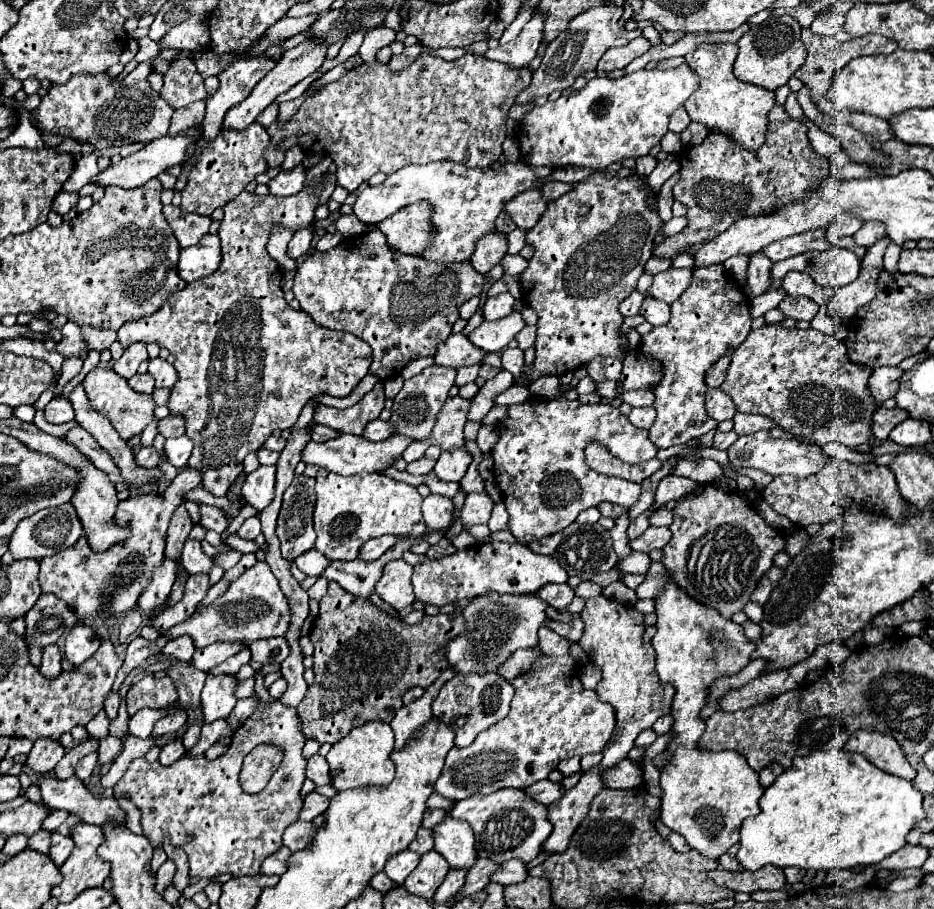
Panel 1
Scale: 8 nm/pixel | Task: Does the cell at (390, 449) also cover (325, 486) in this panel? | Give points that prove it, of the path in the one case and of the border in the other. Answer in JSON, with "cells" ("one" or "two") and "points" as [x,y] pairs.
{"cells":"two","points":[[329,472],[337,473],[338,475],[343,476],[352,476],[363,472],[381,473]]}

